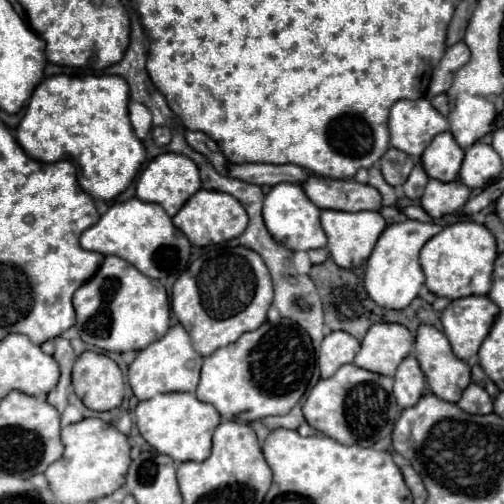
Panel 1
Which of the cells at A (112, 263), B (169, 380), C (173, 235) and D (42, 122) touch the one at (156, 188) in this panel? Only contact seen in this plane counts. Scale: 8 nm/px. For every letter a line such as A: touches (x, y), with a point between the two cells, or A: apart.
A: apart
B: apart
C: touches (157, 204)
D: touches (140, 170)

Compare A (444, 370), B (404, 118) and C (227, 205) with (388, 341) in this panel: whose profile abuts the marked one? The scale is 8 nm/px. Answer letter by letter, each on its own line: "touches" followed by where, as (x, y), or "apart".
A: touches (414, 343)
B: apart
C: apart

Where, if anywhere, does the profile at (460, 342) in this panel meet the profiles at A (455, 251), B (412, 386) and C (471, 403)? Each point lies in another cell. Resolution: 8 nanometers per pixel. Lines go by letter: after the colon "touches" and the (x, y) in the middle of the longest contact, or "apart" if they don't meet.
A: touches (469, 295)
B: apart
C: apart

